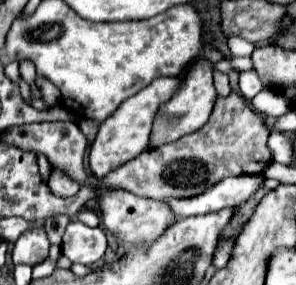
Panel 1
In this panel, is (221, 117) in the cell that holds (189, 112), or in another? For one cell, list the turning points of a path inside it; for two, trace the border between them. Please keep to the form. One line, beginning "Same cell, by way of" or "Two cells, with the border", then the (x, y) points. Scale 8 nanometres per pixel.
Two cells, with the border (151, 148), (175, 142), (186, 136), (186, 134), (192, 134), (192, 132), (202, 128), (210, 119), (210, 114), (212, 114), (217, 97)

